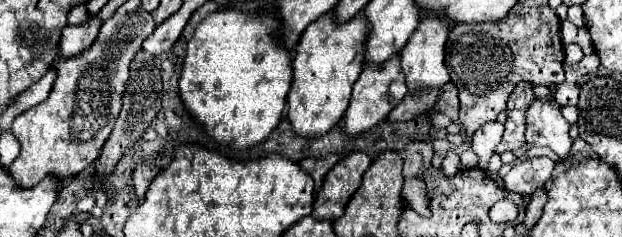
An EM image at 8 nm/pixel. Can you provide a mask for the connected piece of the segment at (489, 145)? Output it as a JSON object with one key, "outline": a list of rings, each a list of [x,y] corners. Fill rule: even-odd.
{"outline":[[[493,120],[493,122],[487,122],[479,128],[479,132],[475,132],[471,136],[473,140],[473,150],[479,154],[479,168],[487,170],[487,162],[489,158],[493,156],[495,152],[495,146],[501,142],[501,136],[503,136],[503,124]]]}

